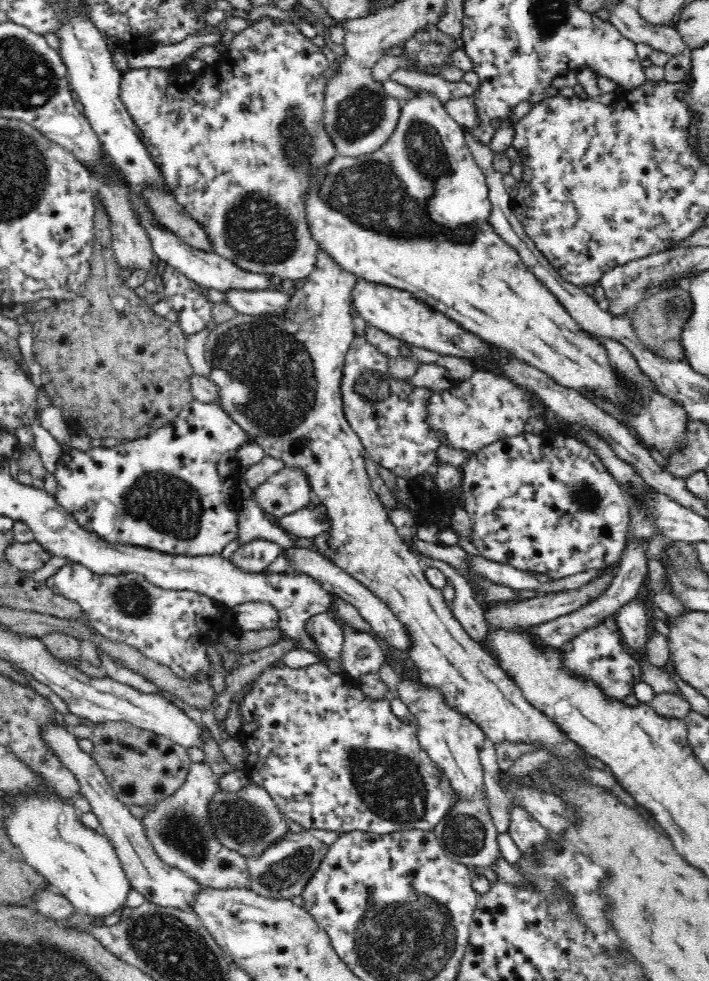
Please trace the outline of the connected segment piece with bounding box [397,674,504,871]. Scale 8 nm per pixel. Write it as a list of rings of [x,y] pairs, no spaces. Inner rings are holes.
[[[400,674],[402,679],[399,684],[397,696],[399,696],[414,714],[417,727],[417,739],[419,740],[422,750],[436,766],[436,770],[440,771],[440,775],[448,780],[449,790],[452,790],[452,805],[449,806],[448,812],[438,822],[433,831],[438,837],[440,846],[444,849],[446,856],[451,857],[454,861],[459,861],[469,868],[491,868],[494,871],[500,868],[500,862],[503,862],[503,849],[499,843],[499,834],[496,829],[496,824],[490,815],[489,801],[486,799],[486,788],[484,787],[484,768],[478,758],[478,753],[486,744],[485,734],[472,723],[472,721],[456,714],[456,711],[450,707],[444,706],[440,702],[440,695],[432,694],[432,691],[424,690],[420,686],[420,682],[416,683],[409,679],[404,679],[404,675]]]

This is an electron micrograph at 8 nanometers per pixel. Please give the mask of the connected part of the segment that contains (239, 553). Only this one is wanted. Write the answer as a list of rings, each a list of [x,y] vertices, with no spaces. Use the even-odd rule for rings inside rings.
[[[254,540],[240,545],[229,557],[229,562],[241,574],[260,574],[272,564],[280,555],[279,544],[268,540]]]

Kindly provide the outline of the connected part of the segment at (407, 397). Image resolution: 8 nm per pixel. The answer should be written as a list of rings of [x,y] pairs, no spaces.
[[[365,335],[356,336],[350,345],[345,358],[342,379],[342,394],[344,396],[344,412],[354,433],[360,438],[365,448],[365,454],[370,456],[381,468],[390,470],[394,476],[405,478],[414,483],[424,473],[428,472],[438,460],[438,446],[443,443],[439,433],[432,425],[432,402],[436,392],[426,386],[414,386],[407,378],[393,376],[390,370],[390,359],[385,352],[379,350]]]

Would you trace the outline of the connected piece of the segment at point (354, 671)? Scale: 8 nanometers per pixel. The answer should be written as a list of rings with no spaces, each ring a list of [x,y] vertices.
[[[334,604],[329,606],[328,612],[343,630],[344,642],[340,656],[345,670],[354,678],[366,674],[379,674],[380,668],[389,663],[380,644],[372,635],[358,631],[343,622],[337,616]]]

